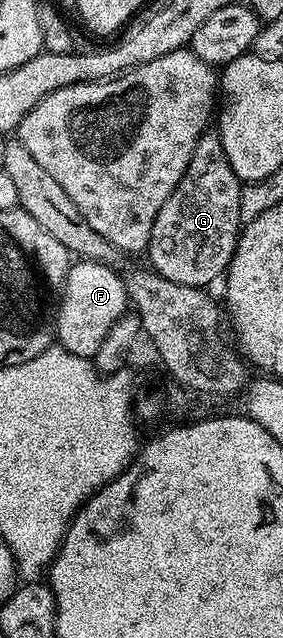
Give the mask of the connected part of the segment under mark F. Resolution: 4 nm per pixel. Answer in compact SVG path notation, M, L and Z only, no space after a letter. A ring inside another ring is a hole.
M79 259L70 265L56 309L56 340L72 354L93 358L113 324L128 312L125 282L112 269L96 260Z

